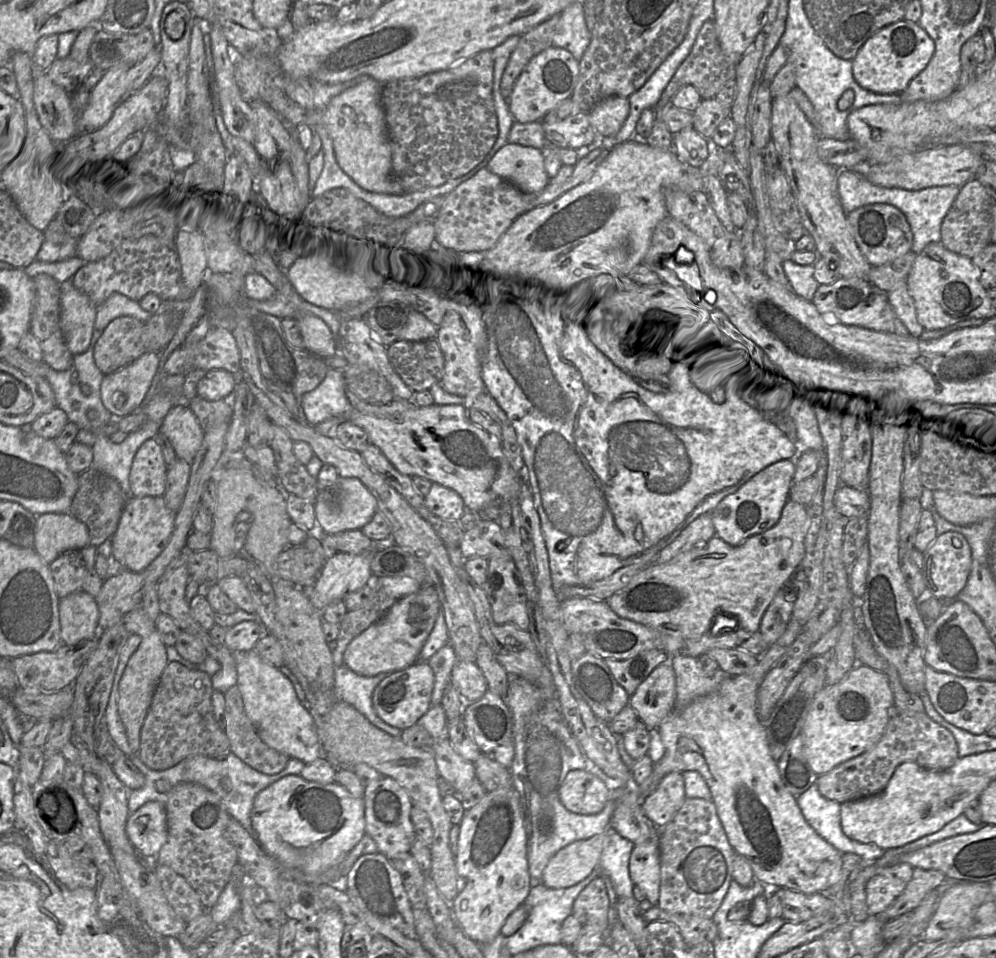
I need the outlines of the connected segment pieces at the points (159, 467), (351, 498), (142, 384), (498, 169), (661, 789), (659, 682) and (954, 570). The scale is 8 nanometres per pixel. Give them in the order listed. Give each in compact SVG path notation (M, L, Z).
M157 437L146 440L137 450L129 475L133 497L160 497L166 490L168 466Z
M339 477L335 486L319 489L314 501L314 509L318 530L325 534L337 534L361 529L377 511L377 504L374 496L359 479Z
M146 352L121 369L105 375L101 399L114 415L126 417L139 408L160 365L160 354Z
M507 143L490 160L486 169L512 183L522 192L534 195L549 183L544 167L545 152Z
M682 773L667 774L657 788L646 797L642 810L657 828L664 828L686 799Z
M663 663L639 685L629 705L647 729L652 730L674 710L675 698L675 672L670 663Z
M957 532L938 535L923 553L922 572L927 594L941 602L954 598L966 585L971 570L971 550L966 539Z

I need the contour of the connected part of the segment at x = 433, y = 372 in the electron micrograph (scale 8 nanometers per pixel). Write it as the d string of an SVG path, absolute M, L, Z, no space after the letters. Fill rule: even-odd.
M435 339L397 340L386 352L395 372L413 392L428 390L442 378L444 357Z

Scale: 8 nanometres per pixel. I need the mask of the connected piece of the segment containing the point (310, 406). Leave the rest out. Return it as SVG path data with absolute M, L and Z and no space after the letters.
M328 367L319 386L302 397L301 405L308 425L349 416L354 408L347 399L346 391L344 371Z

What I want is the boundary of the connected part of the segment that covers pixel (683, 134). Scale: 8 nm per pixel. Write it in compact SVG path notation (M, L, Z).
M693 126L686 127L674 135L673 150L685 163L701 167L712 152L709 139L703 137Z

